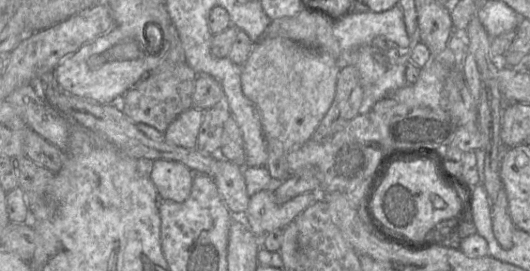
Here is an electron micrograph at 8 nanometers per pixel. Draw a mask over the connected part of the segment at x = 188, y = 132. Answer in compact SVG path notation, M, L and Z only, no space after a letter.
M190 108L178 115L164 131L164 140L184 148L195 148L203 109Z

